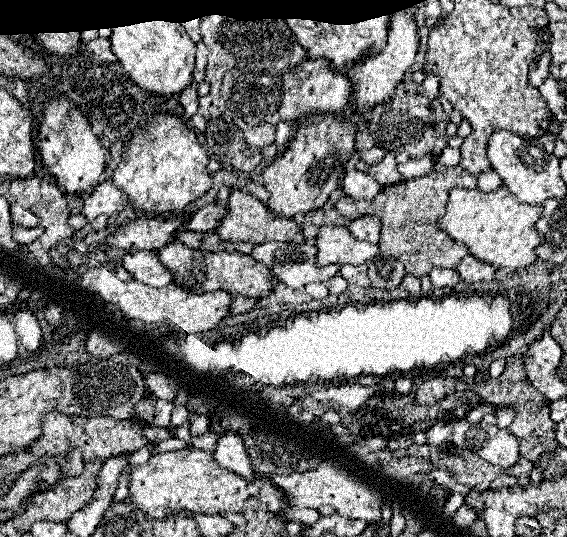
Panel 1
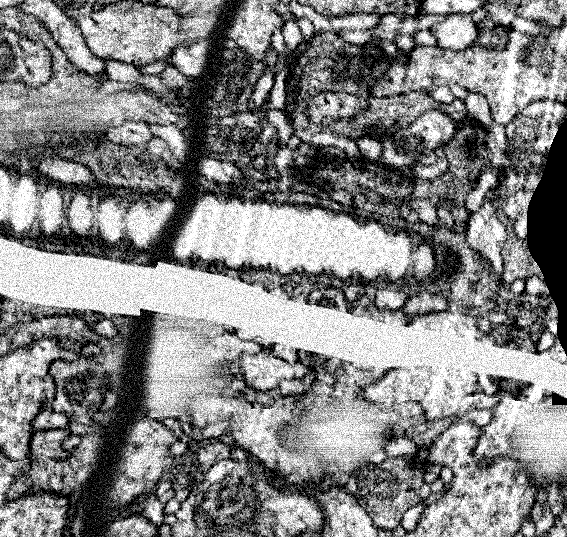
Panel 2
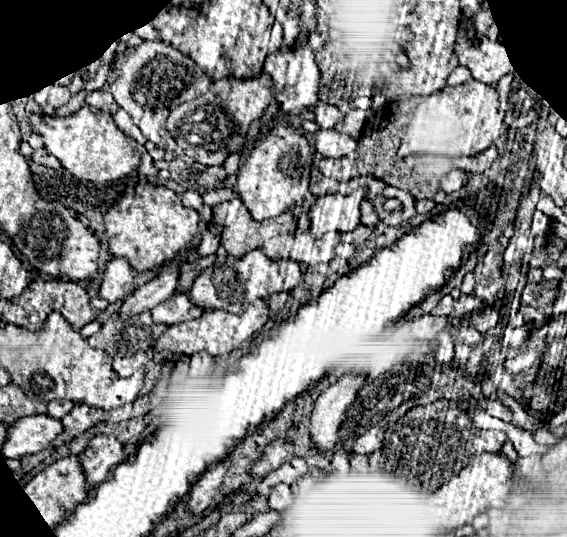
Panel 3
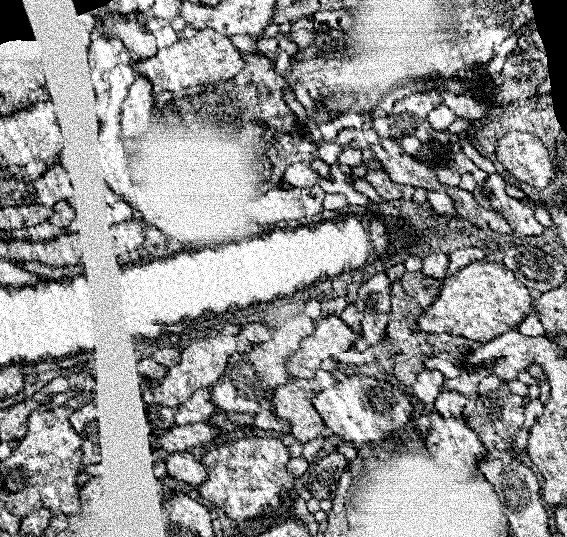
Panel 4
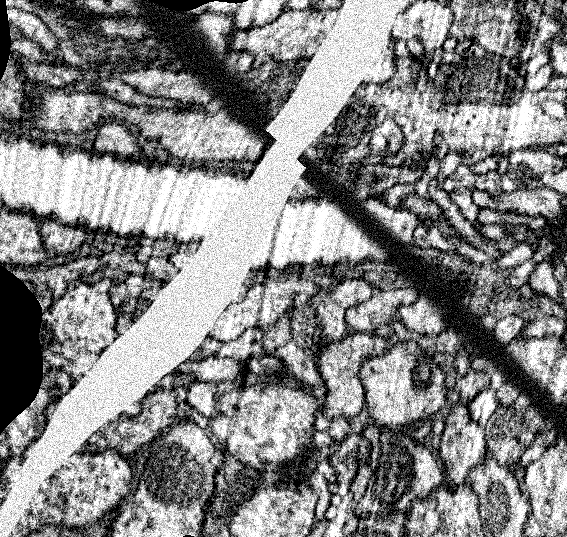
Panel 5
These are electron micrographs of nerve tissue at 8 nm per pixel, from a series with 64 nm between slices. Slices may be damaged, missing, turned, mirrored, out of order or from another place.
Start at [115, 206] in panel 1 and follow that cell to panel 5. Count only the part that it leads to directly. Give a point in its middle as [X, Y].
[200, 394]

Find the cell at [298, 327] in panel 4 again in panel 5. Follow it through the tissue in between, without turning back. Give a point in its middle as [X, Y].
[380, 309]

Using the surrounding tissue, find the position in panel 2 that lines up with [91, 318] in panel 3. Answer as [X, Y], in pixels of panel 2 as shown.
[54, 433]

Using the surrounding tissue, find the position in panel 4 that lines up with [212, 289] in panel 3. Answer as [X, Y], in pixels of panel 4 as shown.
[237, 392]

